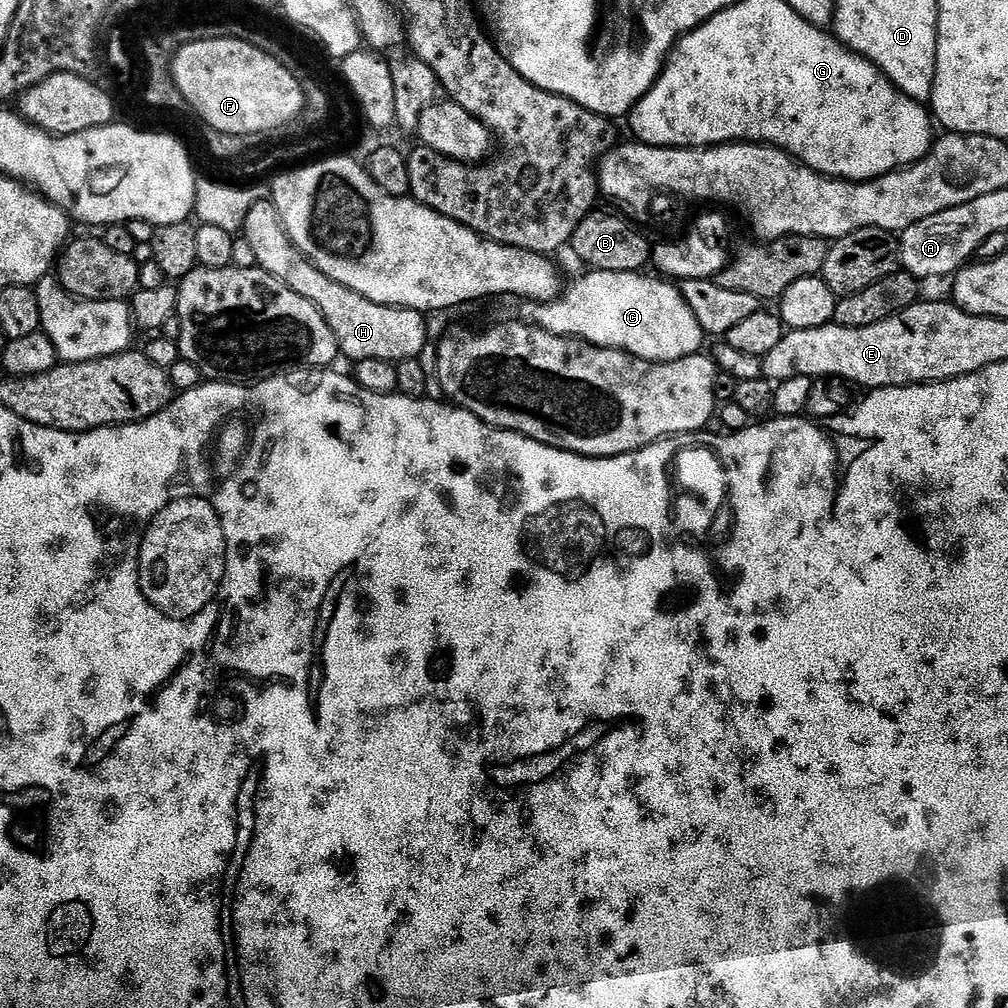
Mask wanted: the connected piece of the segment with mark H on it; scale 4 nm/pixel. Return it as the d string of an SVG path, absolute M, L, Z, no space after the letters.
M271 199L260 200L251 206L246 216L242 238L250 244L257 259L257 265L264 272L278 278L294 294L302 294L320 311L320 319L332 331L336 344L349 356L352 362L358 360L414 360L429 347L428 324L425 313L409 308L395 308L378 302L370 302L362 294L334 282L322 270L318 270L294 246L280 222L278 210Z

